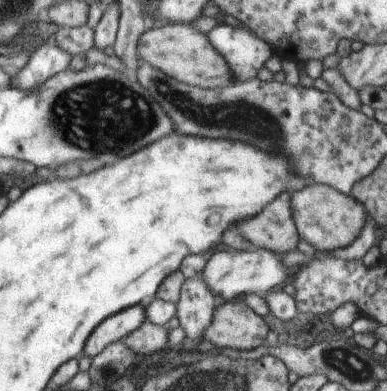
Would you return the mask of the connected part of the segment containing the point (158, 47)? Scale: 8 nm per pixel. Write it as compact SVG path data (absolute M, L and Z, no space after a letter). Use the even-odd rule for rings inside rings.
M186 23L167 24L140 31L137 56L152 68L189 86L212 89L233 84L226 60L212 48L206 34Z

